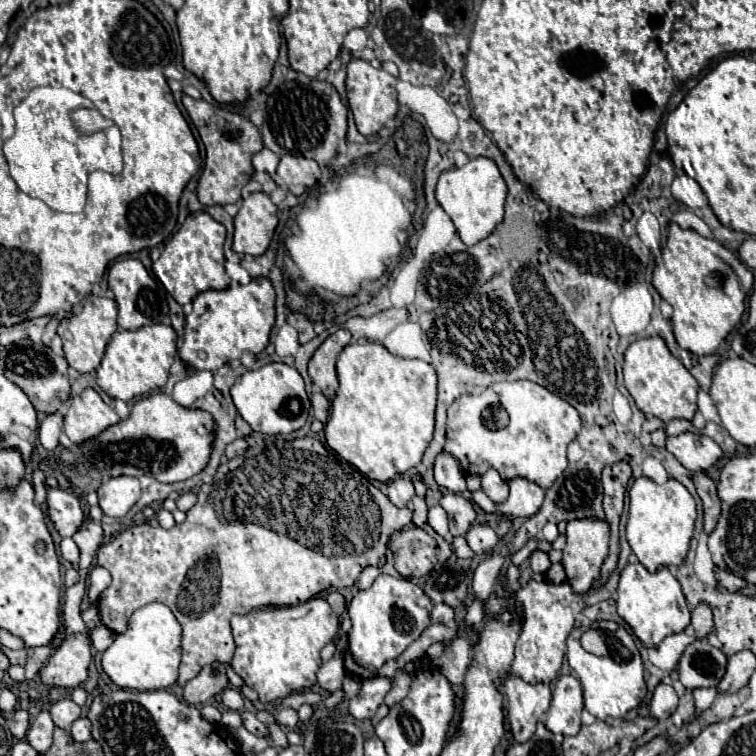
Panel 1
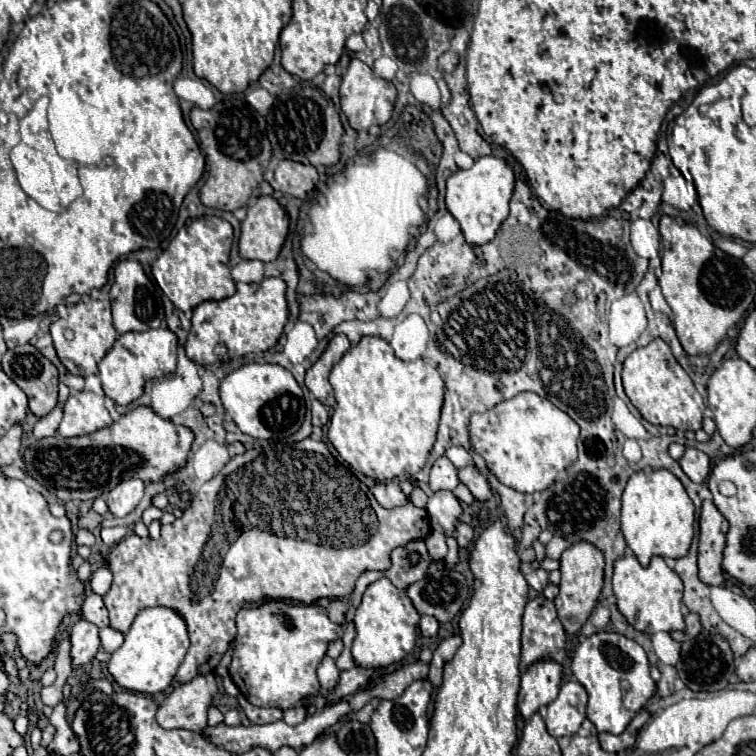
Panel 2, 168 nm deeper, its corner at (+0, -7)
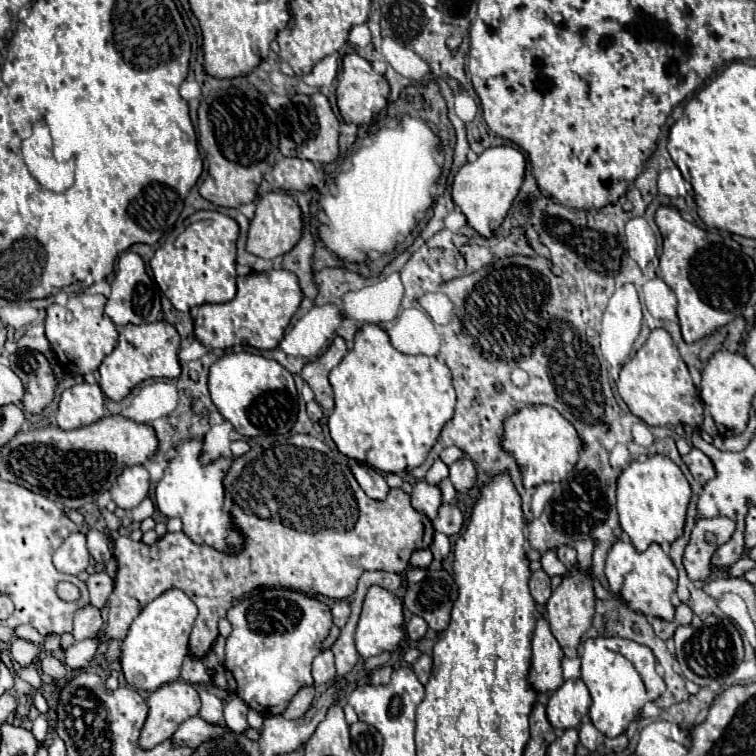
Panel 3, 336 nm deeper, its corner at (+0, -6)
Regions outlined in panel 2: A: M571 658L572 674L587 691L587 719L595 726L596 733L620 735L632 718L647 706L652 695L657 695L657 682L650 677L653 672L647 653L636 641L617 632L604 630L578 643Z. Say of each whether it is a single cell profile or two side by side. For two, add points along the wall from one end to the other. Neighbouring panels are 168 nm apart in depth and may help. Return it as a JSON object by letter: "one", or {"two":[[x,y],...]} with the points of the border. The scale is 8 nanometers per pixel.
{"A":"one"}

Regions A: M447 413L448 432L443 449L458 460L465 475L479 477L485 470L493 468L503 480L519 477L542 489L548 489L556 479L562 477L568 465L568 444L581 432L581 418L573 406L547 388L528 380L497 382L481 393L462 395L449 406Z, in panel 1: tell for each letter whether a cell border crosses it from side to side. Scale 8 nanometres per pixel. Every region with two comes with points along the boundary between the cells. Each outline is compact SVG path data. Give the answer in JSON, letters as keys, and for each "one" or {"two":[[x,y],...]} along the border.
{"A":"one"}

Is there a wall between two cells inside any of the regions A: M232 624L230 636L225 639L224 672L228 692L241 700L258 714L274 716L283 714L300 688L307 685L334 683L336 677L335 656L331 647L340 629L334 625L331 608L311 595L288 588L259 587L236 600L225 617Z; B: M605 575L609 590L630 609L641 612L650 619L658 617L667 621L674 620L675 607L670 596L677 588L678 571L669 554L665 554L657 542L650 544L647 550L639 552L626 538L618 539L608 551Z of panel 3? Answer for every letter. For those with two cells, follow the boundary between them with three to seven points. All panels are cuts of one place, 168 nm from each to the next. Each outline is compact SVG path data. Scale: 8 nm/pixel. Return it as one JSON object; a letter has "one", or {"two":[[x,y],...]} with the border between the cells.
{"A":{"two":[[330,649],[323,649],[312,660],[310,672],[314,684]]},"B":"one"}

